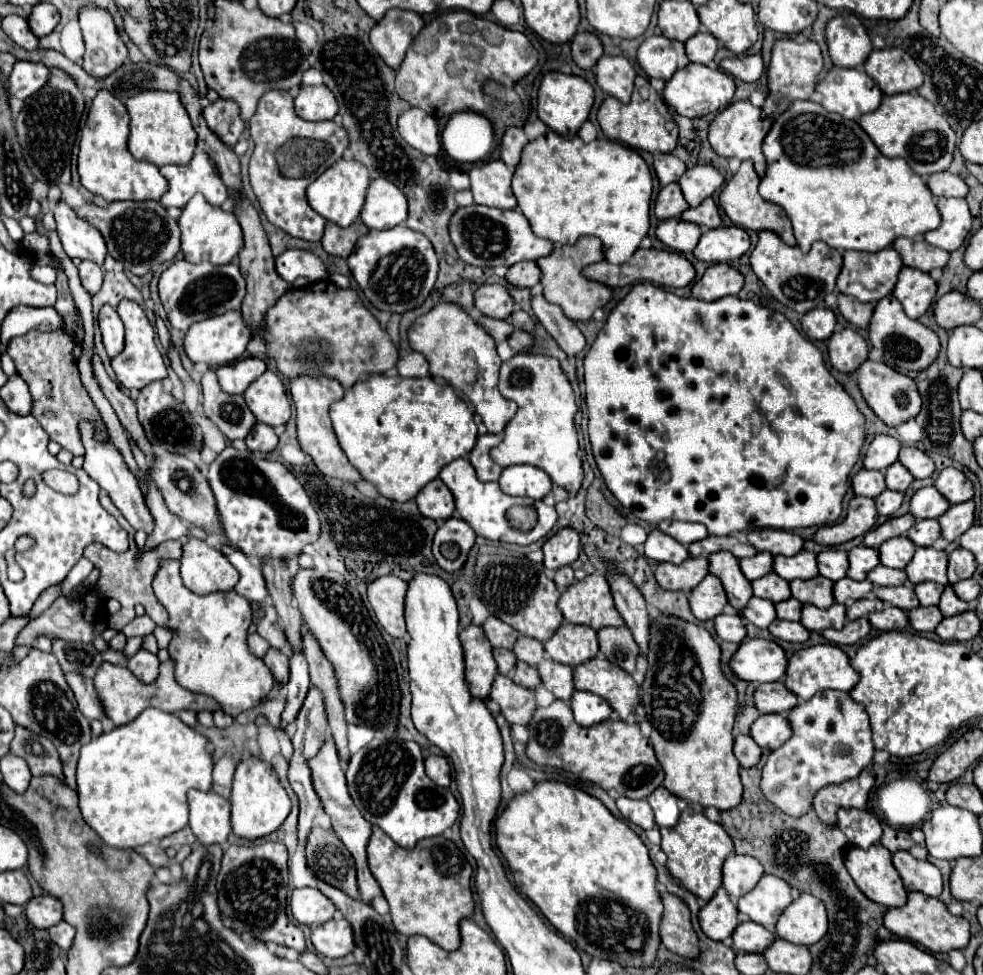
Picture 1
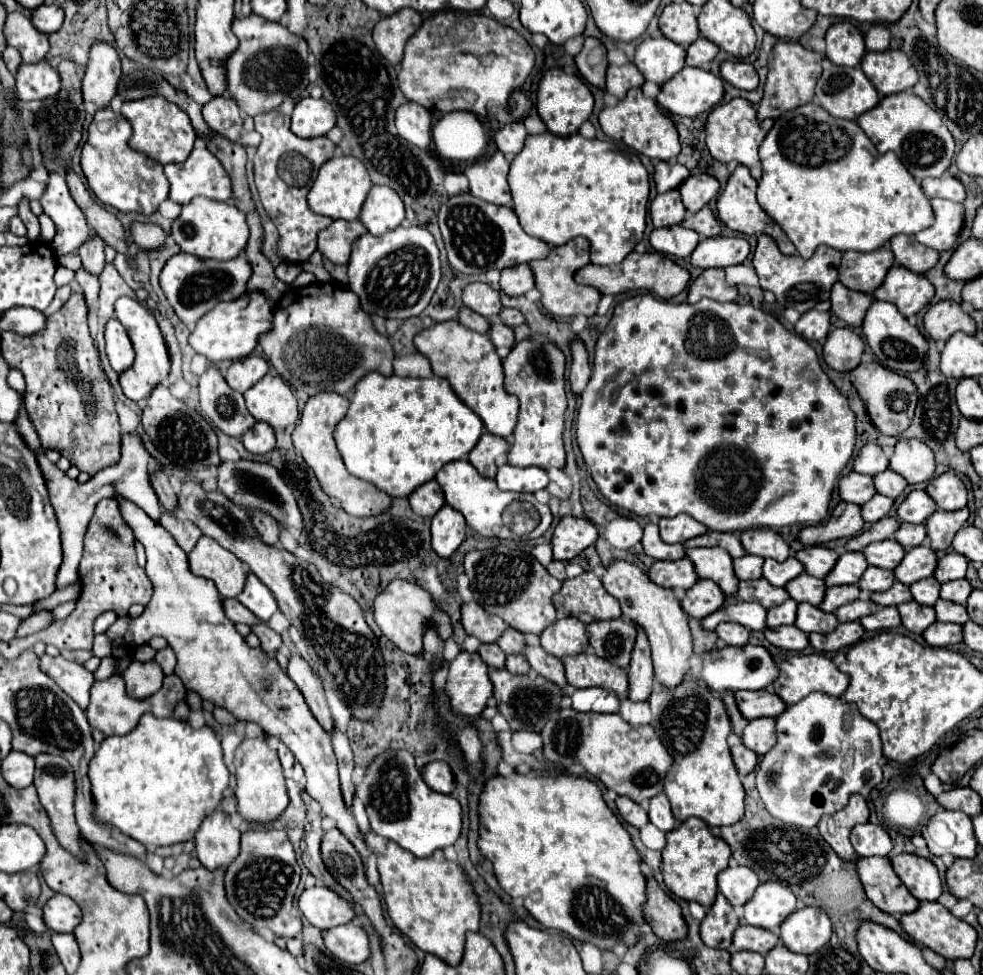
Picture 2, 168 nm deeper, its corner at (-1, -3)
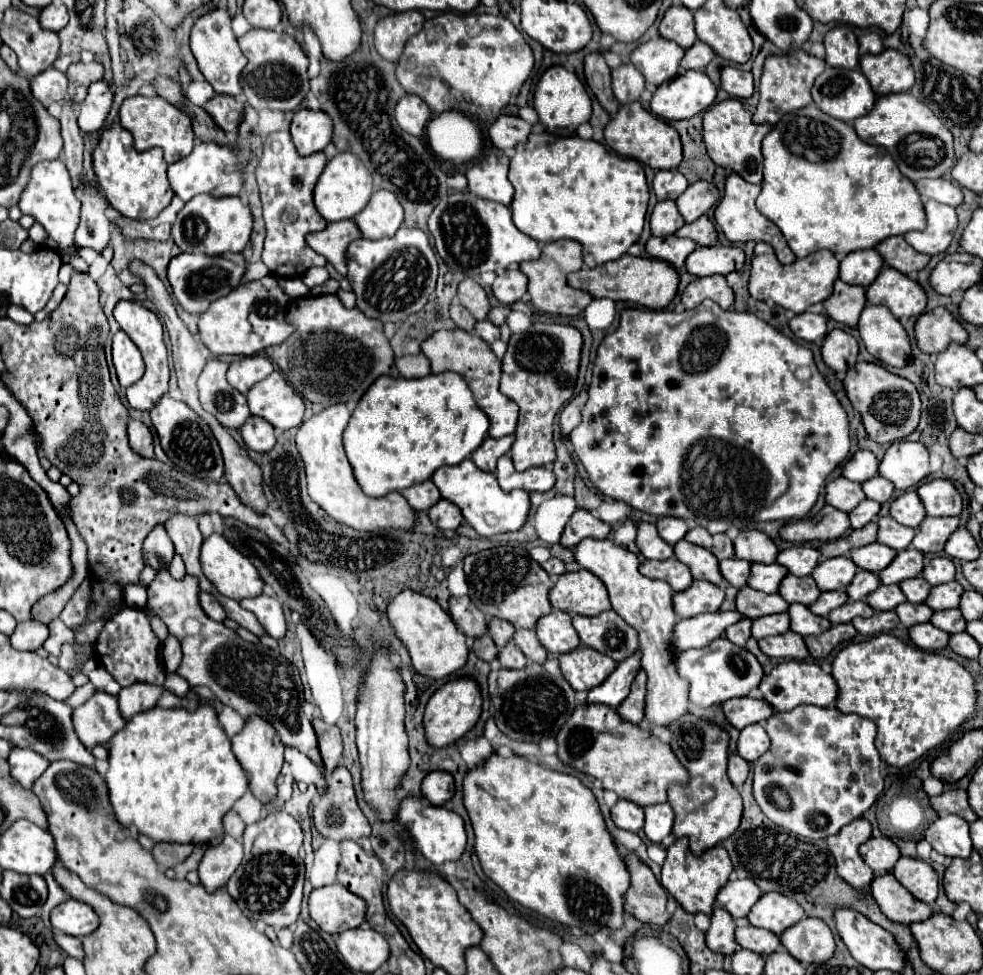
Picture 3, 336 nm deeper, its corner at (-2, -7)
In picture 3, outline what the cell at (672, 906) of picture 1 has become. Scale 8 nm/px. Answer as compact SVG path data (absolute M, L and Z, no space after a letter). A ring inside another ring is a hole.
M626 855L624 863L630 873L630 889L624 895L624 911L642 923L664 925L670 919L666 911L666 891L654 873L636 855Z

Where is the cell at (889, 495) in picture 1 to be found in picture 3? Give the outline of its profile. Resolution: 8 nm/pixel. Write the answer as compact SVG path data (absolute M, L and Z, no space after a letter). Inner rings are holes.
M864 499L856 509L852 509L852 511L848 513L848 515L850 515L850 525L852 525L852 529L858 529L858 527L870 523L872 519L876 519L878 511L880 511L880 503L874 503L874 501L870 501L870 499Z

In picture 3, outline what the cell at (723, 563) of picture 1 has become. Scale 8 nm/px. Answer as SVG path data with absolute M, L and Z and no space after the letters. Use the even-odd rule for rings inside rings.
M682 539L674 545L674 555L684 565L688 565L694 579L706 579L714 585L722 585L724 579L718 571L718 559L714 559L714 555L710 555L710 551L706 551L704 547L692 545L686 539Z

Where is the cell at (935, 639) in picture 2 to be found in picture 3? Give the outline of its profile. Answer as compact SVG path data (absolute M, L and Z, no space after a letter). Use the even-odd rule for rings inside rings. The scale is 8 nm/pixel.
M918 623L908 629L908 635L916 647L926 649L926 651L938 651L946 647L950 639L950 635L936 629L932 623Z

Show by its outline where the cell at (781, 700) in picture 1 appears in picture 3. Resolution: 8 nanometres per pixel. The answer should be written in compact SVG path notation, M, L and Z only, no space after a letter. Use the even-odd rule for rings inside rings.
M740 697L740 699L730 699L722 703L722 713L728 719L728 723L734 729L744 729L746 725L752 723L762 723L772 715L772 707L766 701L750 699L750 697Z

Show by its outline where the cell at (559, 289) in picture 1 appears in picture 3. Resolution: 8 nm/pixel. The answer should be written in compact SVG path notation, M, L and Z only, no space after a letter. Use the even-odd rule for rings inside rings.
M558 239L558 241L542 245L542 253L538 259L520 263L522 273L526 273L526 277L528 277L528 293L532 297L532 305L540 311L546 311L546 313L578 315L592 301L592 295L586 291L580 291L580 289L572 289L566 283L566 275L570 271L578 271L582 267L584 267L582 245L578 241Z

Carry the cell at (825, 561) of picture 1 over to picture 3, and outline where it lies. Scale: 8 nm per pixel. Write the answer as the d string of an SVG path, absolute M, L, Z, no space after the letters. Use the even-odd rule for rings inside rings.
M798 545L798 547L790 547L778 553L776 563L786 567L788 573L796 575L796 577L806 577L812 573L812 569L818 565L820 555L814 547L808 545Z

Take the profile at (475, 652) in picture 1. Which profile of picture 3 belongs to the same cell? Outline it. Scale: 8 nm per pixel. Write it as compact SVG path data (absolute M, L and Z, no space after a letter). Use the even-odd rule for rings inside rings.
M456 679L452 683L446 683L442 689L438 689L424 711L424 731L426 731L426 741L436 747L448 747L454 745L460 737L464 737L478 721L482 711L482 695L480 687L472 679Z

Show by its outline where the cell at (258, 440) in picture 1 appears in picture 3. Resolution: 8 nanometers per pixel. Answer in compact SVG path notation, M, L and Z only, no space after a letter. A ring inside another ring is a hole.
M250 415L250 419L246 419L240 433L242 433L248 449L254 449L254 451L270 451L276 441L274 427L270 427L270 423L266 423L266 419L254 417L254 415Z

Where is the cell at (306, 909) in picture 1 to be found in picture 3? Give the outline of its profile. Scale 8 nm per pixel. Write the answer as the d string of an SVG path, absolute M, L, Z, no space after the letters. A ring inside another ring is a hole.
M340 883L314 889L308 899L308 909L310 917L326 933L356 929L366 921L366 901Z

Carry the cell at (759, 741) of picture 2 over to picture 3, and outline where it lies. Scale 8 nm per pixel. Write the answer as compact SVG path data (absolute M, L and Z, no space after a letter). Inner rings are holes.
M760 723L744 727L740 731L738 755L742 759L746 759L748 763L754 763L764 751L768 751L768 747L770 747L770 739L768 739L768 735Z

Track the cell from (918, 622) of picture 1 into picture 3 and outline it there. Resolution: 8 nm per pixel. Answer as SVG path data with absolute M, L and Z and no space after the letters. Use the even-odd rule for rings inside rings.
M900 603L896 609L894 609L896 613L898 613L898 617L900 617L900 621L902 621L902 625L904 627L912 627L912 625L916 625L916 623L926 623L926 621L930 621L930 617L932 617L932 609L930 607L926 607L924 603L920 603L920 605L914 605L914 603Z

